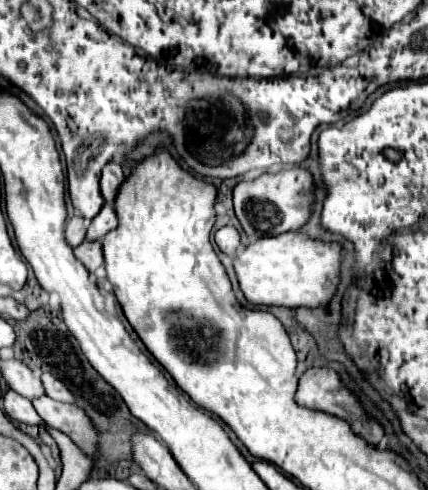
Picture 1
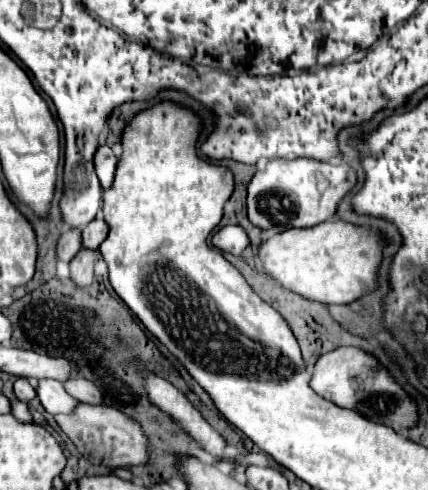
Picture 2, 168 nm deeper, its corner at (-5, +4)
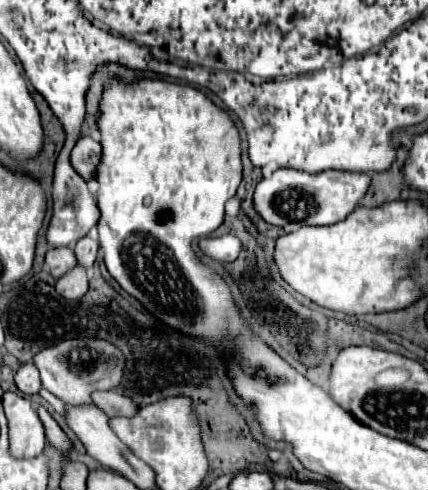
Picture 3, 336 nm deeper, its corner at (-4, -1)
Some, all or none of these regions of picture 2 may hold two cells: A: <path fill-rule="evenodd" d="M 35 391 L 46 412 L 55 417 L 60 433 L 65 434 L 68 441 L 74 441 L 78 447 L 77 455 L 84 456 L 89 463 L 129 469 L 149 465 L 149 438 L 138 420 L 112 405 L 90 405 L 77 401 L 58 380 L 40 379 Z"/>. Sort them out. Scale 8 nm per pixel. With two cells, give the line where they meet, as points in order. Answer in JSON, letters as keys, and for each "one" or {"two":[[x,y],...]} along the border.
{"A":{"two":[[81,402],[71,412],[60,413],[54,416]]}}

